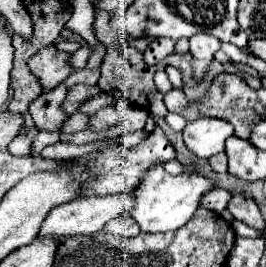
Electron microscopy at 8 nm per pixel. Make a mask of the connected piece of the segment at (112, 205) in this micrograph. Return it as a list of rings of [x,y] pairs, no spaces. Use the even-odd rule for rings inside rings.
[[[116,193],[116,195],[108,195],[108,197],[84,197],[84,199],[74,199],[74,201],[62,203],[48,213],[46,221],[42,221],[38,239],[54,237],[60,243],[66,237],[92,235],[92,233],[100,231],[110,219],[118,219],[124,213],[124,209],[130,209],[132,201],[134,201],[134,197],[130,197],[128,193]]]

